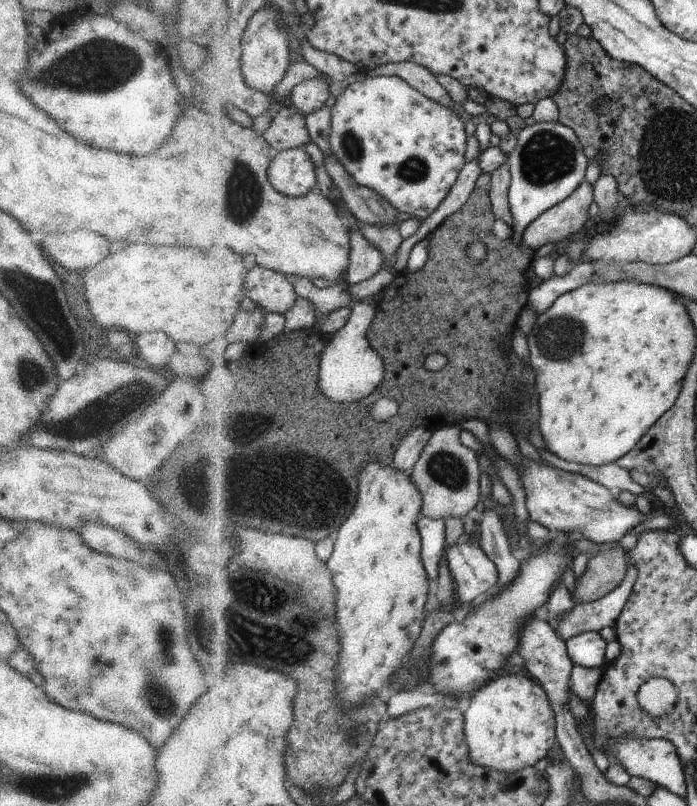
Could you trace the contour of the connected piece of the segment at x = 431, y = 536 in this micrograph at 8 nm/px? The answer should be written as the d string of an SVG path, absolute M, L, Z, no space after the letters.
M422 516L421 532L423 544L423 558L430 578L437 580L442 572L442 558L446 549L446 521L444 519Z

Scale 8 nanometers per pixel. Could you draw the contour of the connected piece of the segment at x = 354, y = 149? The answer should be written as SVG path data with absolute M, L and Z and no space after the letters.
M397 75L366 77L333 99L331 104L331 148L346 164L352 178L368 186L372 195L389 199L400 212L416 218L431 218L445 204L452 189L457 185L466 150L464 124L457 108L450 108L437 99L430 98L406 79Z

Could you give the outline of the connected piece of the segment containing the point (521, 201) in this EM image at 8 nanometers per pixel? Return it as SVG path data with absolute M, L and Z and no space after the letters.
M563 122L536 123L520 130L516 146L507 157L512 180L508 188L508 203L514 218L511 242L518 242L530 222L546 210L558 206L584 180L589 160L584 154L577 133Z

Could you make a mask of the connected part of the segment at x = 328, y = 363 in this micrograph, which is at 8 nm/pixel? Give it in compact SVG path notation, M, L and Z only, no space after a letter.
M360 302L352 309L352 316L347 325L335 333L330 333L330 344L322 354L322 392L330 396L330 400L338 402L359 403L371 397L386 380L388 368L386 360L377 350L372 348L368 330L372 326L378 304Z

